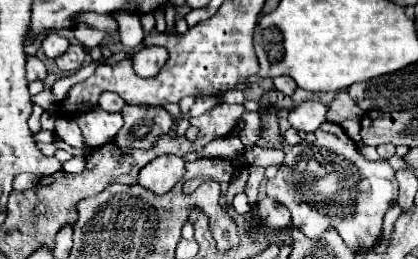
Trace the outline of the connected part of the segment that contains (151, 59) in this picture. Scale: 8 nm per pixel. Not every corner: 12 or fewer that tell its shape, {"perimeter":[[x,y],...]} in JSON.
{"perimeter":[[159,46],[141,48],[133,56],[135,74],[157,76],[167,50]]}

